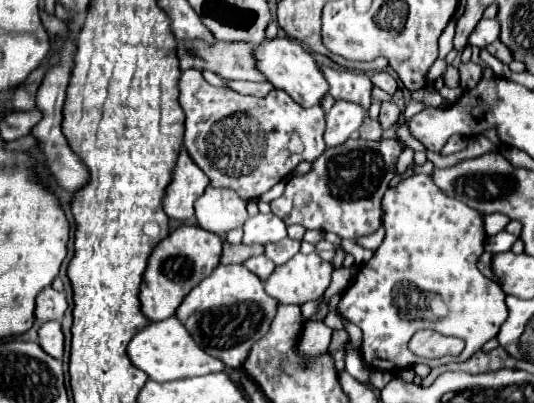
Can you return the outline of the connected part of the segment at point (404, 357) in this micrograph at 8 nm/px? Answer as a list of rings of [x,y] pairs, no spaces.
[[[430,176],[400,180],[396,186],[386,190],[382,206],[386,228],[384,242],[374,252],[374,256],[360,266],[352,286],[344,290],[342,300],[338,302],[338,312],[364,332],[364,362],[370,368],[388,372],[412,368],[418,362],[418,356],[408,350],[408,342],[414,332],[424,328],[438,330],[444,336],[462,338],[470,358],[482,348],[484,342],[496,337],[502,322],[506,320],[506,294],[496,282],[490,282],[480,274],[480,270],[476,270],[476,262],[484,252],[486,240],[482,214],[454,198],[446,198],[446,194],[434,186]]]

